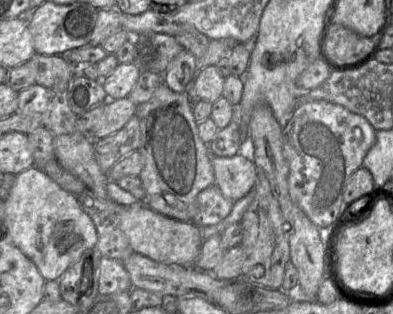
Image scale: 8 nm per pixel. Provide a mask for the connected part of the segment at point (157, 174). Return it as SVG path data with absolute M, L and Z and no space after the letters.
M210 40L203 56L196 60L196 69L186 91L177 93L162 83L145 103L137 105L135 115L140 121L141 140L137 149L142 157L142 170L139 175L146 195L144 200L138 200L153 211L180 222L192 222L197 214L196 199L205 188L215 184L215 176L211 163L211 154L208 144L204 143L198 134L198 124L193 116L193 86L196 77L207 66L215 66L218 61L228 55L233 44L228 41Z

